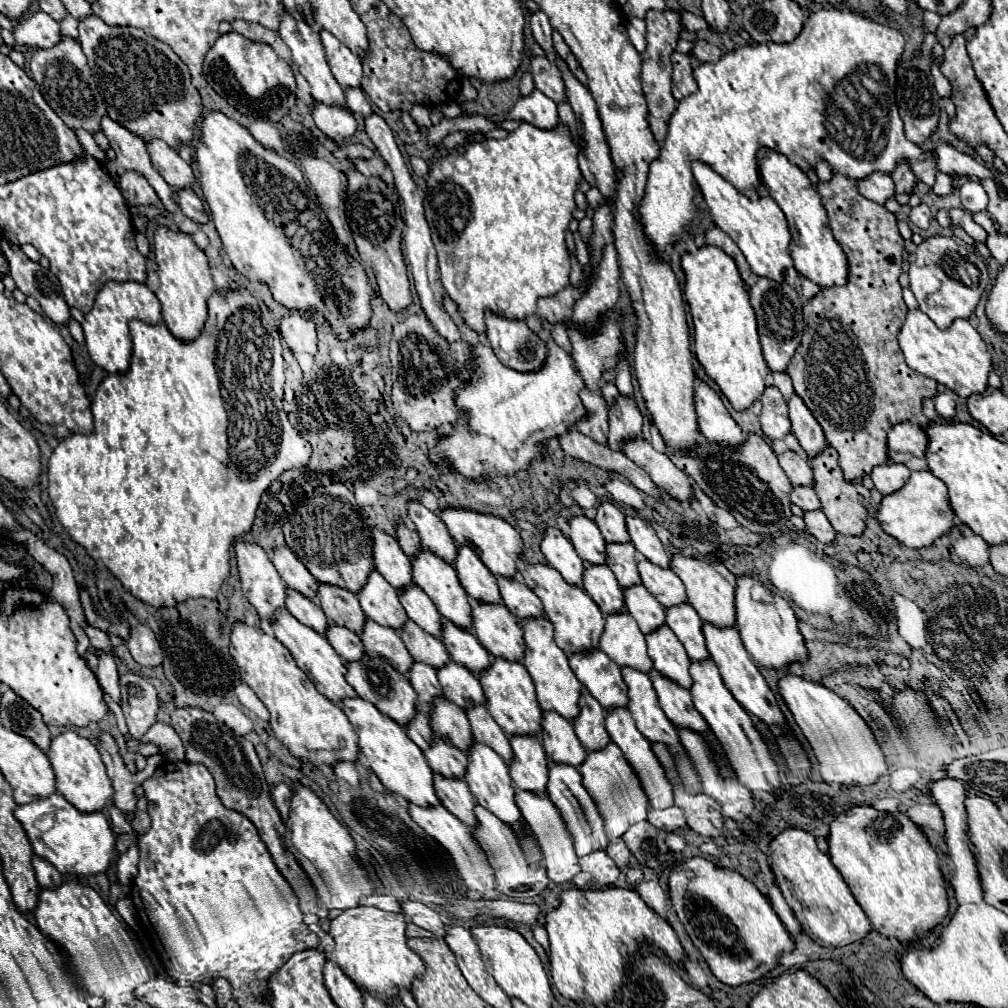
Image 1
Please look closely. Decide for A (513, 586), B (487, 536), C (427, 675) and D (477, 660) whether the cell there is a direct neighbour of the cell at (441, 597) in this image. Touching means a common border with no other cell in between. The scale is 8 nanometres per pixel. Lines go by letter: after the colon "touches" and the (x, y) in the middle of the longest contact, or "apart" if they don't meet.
A: apart
B: apart
C: apart
D: touches (457, 625)

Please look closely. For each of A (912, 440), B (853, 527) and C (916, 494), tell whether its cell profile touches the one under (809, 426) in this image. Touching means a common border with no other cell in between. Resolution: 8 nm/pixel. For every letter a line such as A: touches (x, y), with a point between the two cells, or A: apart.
A: apart
B: touches (818, 453)
C: apart

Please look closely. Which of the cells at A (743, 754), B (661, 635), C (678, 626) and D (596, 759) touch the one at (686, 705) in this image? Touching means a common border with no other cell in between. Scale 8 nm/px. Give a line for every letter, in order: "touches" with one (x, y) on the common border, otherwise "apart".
A: touches (697, 710)
B: touches (669, 679)
C: apart
D: apart

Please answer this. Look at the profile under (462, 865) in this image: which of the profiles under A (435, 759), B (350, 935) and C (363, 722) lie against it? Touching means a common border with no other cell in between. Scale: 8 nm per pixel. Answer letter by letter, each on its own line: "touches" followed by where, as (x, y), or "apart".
A: apart
B: apart
C: touches (422, 806)

